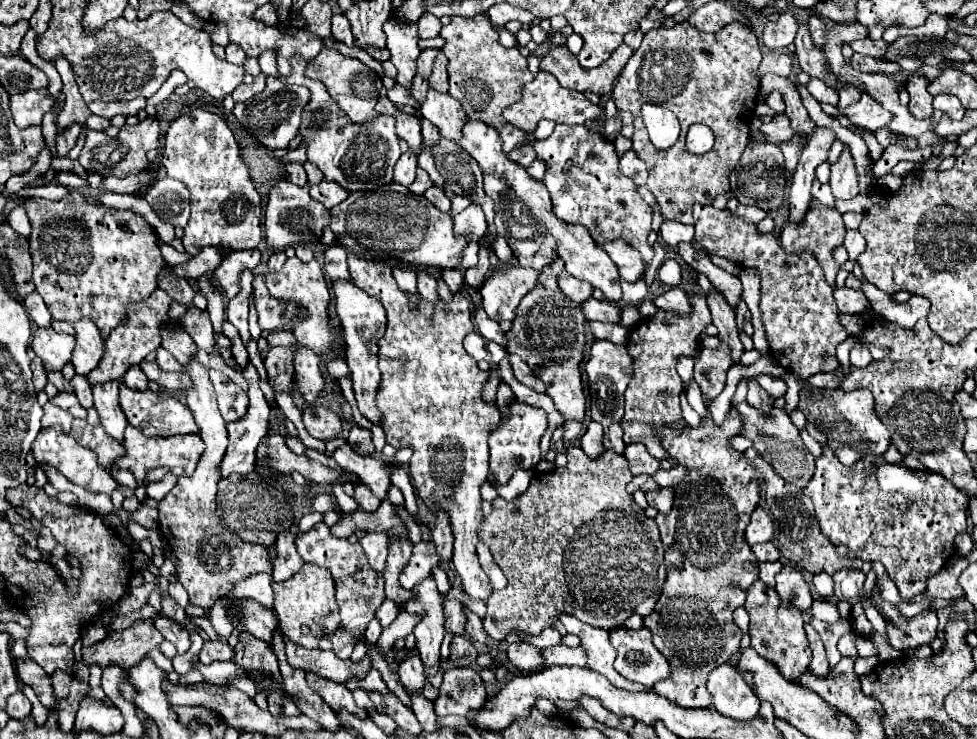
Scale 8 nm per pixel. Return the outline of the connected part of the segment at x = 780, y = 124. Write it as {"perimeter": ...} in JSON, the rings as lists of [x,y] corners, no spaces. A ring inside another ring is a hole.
{"perimeter":[[[776,115],[770,123],[762,125],[760,131],[764,135],[764,143],[774,143],[774,145],[782,145],[792,137],[790,121],[786,115]]]}

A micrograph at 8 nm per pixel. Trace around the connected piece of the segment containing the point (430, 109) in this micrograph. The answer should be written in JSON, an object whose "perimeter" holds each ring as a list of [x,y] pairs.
{"perimeter":[[[428,89],[420,111],[428,121],[432,121],[440,129],[442,137],[452,139],[452,141],[462,137],[460,131],[462,131],[466,113],[464,113],[462,105],[456,99],[452,99],[450,93],[440,93],[440,91]]]}

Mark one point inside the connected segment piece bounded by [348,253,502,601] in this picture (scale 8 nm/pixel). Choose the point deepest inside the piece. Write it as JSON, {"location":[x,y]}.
{"location":[429,395]}

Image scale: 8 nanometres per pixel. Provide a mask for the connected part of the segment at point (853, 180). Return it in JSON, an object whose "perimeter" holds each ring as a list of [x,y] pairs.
{"perimeter":[[[844,147],[840,159],[832,165],[830,187],[836,199],[854,199],[858,195],[858,173],[848,147]]]}

